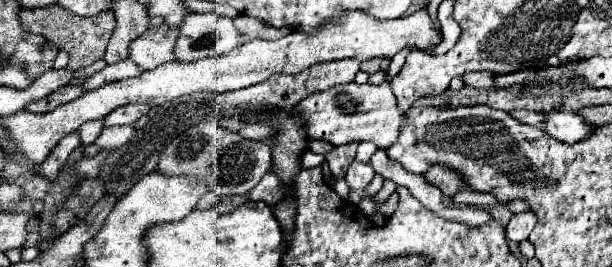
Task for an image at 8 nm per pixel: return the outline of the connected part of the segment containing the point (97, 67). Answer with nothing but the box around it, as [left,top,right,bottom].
[73,59,107,79]

